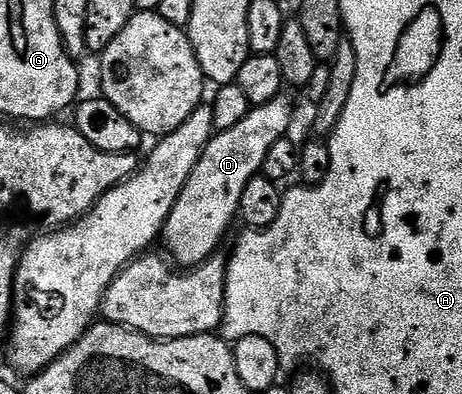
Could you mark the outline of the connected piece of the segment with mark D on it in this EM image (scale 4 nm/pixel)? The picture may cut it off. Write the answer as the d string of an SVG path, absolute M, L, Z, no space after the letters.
M279 96L268 100L268 104L250 108L234 128L217 132L211 138L196 168L192 168L192 176L188 176L188 184L184 184L184 192L180 192L166 227L162 229L161 245L166 245L165 253L179 267L199 266L219 253L222 237L238 218L240 195L244 193L248 180L261 171L264 156L268 156L272 144L291 133L290 121L293 118L293 104L286 96Z

